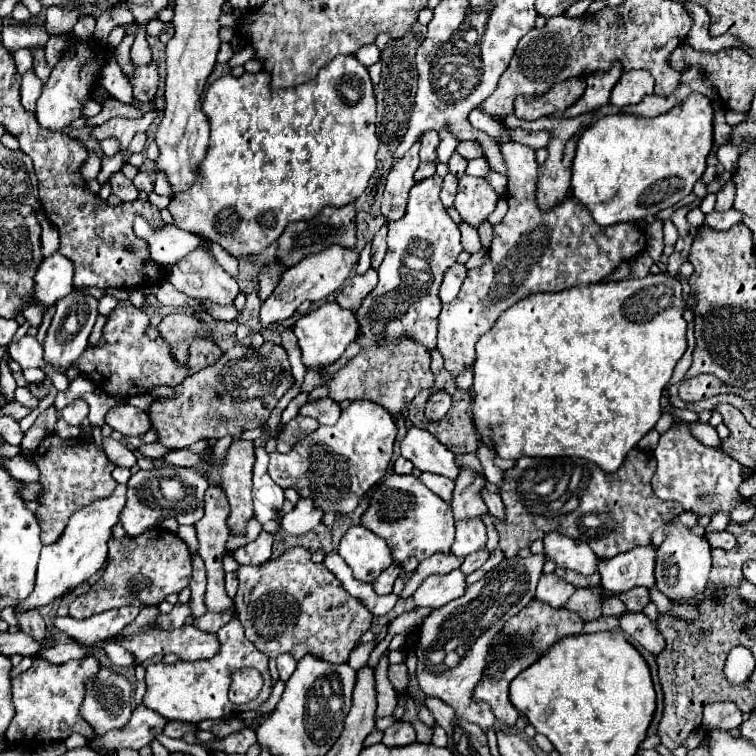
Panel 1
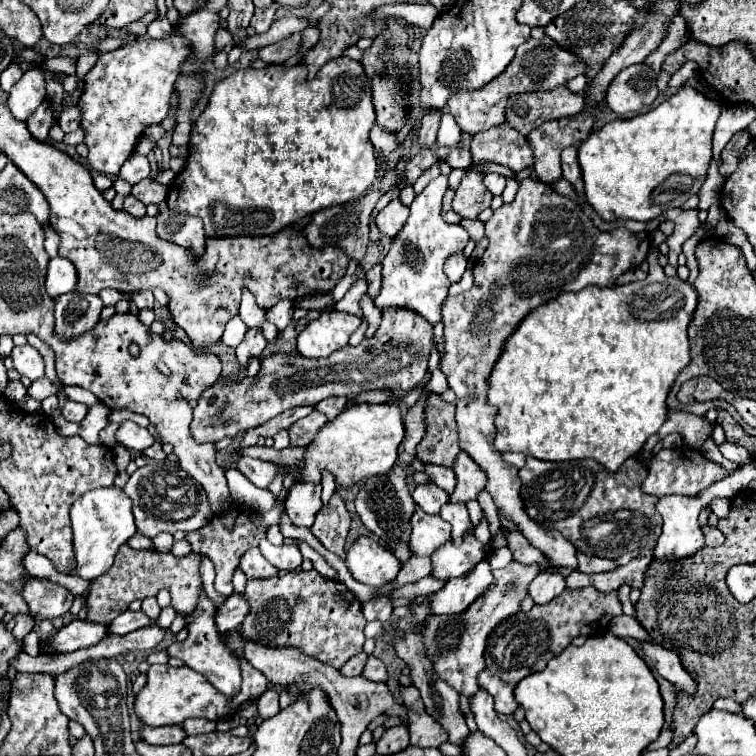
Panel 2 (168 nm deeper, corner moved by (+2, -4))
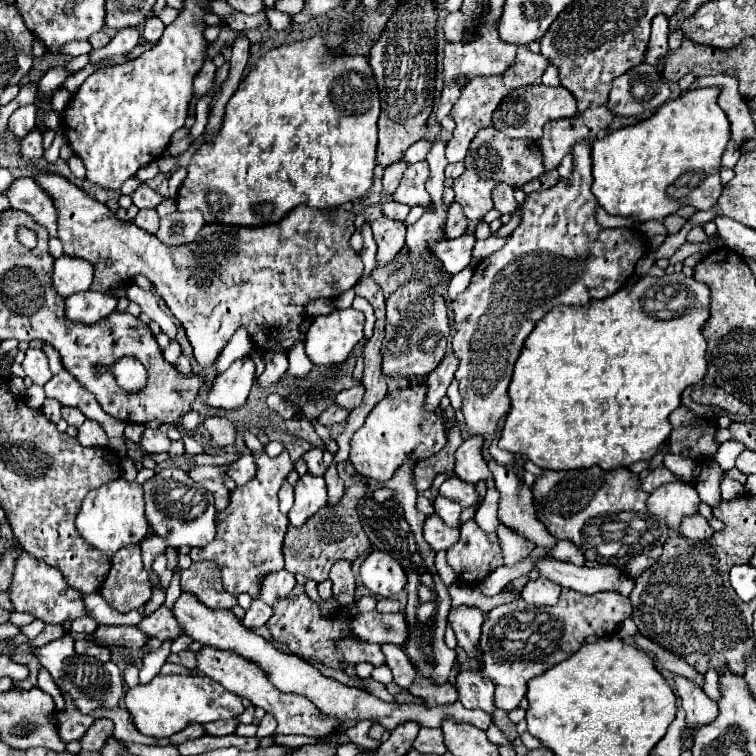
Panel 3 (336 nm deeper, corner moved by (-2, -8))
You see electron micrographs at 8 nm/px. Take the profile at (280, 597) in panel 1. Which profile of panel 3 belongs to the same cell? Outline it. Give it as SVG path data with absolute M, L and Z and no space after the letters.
M302 593L298 597L276 599L272 609L274 615L266 623L268 631L272 633L272 639L276 643L286 645L292 653L304 659L314 659L338 671L344 671L348 665L358 665L362 661L368 661L372 665L384 663L384 653L376 643L364 643L362 639L356 639L356 635L352 635L352 629L348 627L348 621L352 621L352 617L340 607L330 615L322 615L320 605L312 601L306 593Z

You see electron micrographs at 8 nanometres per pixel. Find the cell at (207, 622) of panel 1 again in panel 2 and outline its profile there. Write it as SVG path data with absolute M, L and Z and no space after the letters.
M234 593L226 599L224 605L220 605L218 617L216 617L216 627L220 633L232 631L242 625L246 615L248 615L248 601L242 595Z

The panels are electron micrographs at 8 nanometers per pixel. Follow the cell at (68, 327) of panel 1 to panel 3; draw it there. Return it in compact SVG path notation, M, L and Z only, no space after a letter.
M110 291L74 293L74 295L66 297L66 317L74 323L92 325L92 323L98 323L100 319L108 317L116 309L116 303L118 303L118 299Z

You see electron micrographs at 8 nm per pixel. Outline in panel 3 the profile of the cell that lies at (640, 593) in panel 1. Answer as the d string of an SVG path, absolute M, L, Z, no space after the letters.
M562 591L558 605L536 607L522 599L508 605L498 605L486 613L480 637L482 673L496 685L494 703L498 709L512 711L526 695L526 683L546 673L556 663L574 655L588 635L610 635L616 627L632 615L630 599L616 595L616 591L600 591L596 595L580 595L576 591Z

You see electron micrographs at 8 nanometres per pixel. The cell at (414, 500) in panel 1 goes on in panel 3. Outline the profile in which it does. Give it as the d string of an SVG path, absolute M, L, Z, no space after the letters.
M438 515L424 521L424 539L432 551L446 551L458 541L458 529L452 529L440 521Z

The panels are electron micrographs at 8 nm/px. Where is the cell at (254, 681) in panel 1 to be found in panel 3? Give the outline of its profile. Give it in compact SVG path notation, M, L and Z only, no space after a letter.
M204 645L198 653L196 653L196 667L202 675L214 679L216 683L220 683L224 689L250 699L256 707L262 707L264 711L272 713L278 721L278 729L276 733L280 735L310 735L310 737L322 737L322 735L330 735L334 727L338 727L336 719L324 717L320 719L320 711L306 699L300 695L292 695L292 693L282 693L278 691L260 671L260 667L256 667L256 663L248 663L248 659L242 659L238 655L232 655L230 651L220 651L214 647Z

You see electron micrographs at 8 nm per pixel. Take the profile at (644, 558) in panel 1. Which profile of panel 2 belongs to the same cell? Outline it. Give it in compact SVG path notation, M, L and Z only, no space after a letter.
M576 551L576 559L578 559L578 567L576 569L582 571L582 573L588 573L588 575L592 575L592 573L604 573L604 571L610 571L610 569L618 567L616 561L612 561L612 559L588 557L588 555L580 553L580 551Z

